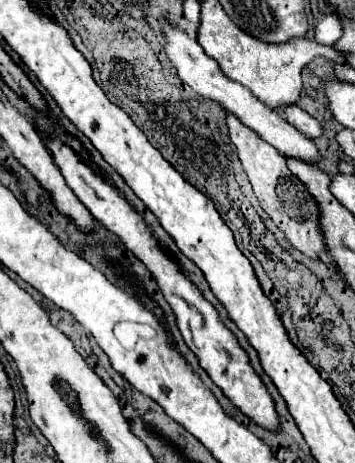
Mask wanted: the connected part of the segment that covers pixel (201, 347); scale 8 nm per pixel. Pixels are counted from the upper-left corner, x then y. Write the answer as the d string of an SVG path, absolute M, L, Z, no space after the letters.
M48 139L46 141L48 151L54 155L56 165L60 167L68 187L74 191L74 195L88 207L88 211L112 233L116 233L124 245L140 259L144 261L144 265L150 269L152 277L156 279L156 283L160 285L166 301L170 303L178 327L182 331L182 337L186 341L186 345L198 355L200 365L208 371L208 375L212 377L212 381L230 397L230 401L244 411L252 421L256 421L258 425L266 427L266 429L276 429L278 425L278 417L274 411L274 403L270 393L266 391L264 383L260 381L260 377L254 373L246 351L238 345L236 337L224 327L224 323L220 321L216 309L202 297L200 289L182 273L182 269L166 257L166 253L162 251L158 239L154 237L154 233L150 231L150 227L146 225L144 217L122 197L122 193L106 183L104 179L100 179L100 175L96 175L88 165L84 165L80 161L80 157L66 147L60 139Z

